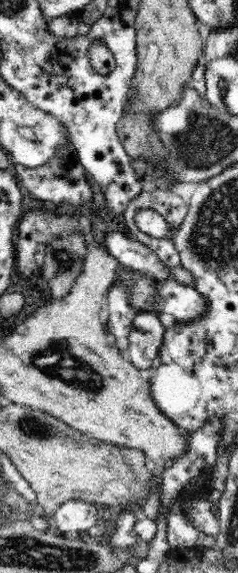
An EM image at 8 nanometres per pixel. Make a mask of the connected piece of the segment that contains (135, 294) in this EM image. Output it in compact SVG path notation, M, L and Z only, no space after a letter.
M119 266L114 274L112 284L125 284L127 292L131 294L129 302L138 312L161 316L162 311L157 307L159 301L159 283L149 274L137 272L126 266Z

